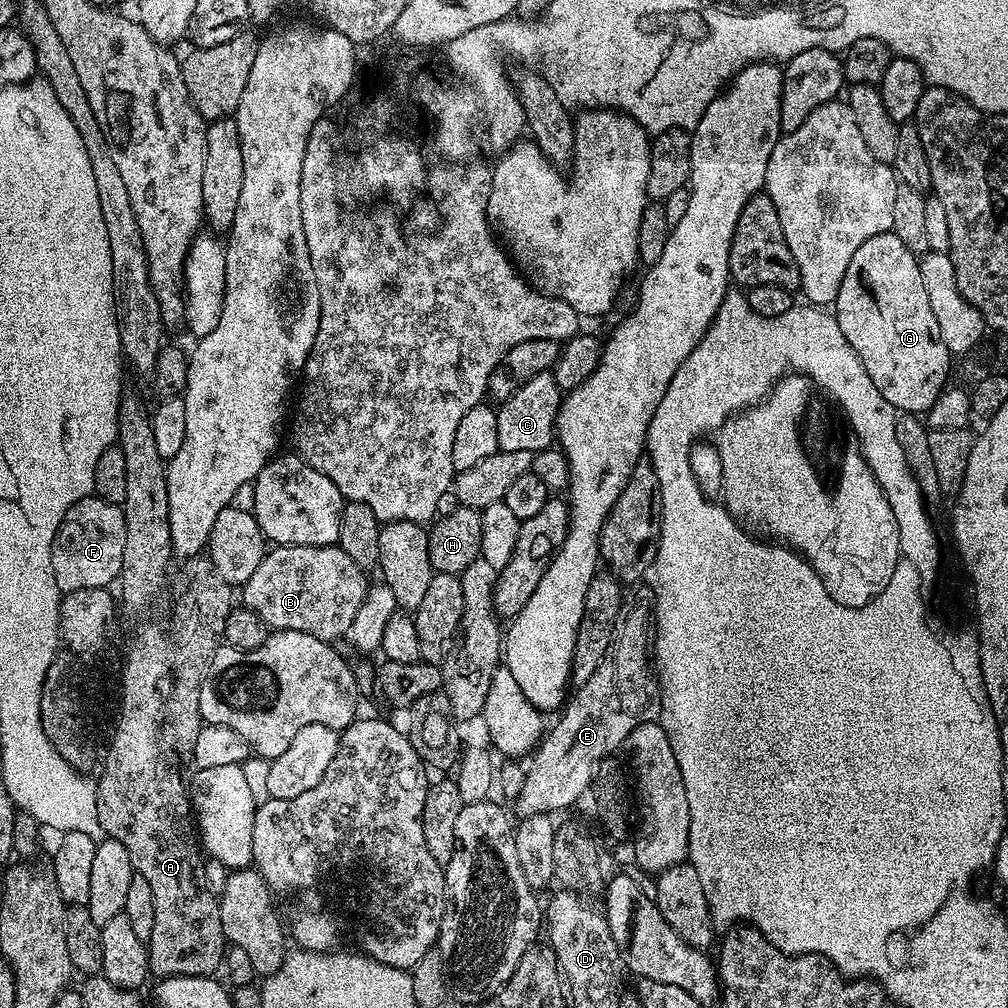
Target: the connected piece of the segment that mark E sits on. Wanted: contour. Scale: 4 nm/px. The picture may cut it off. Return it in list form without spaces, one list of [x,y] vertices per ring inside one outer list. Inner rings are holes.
[[[646,594],[639,595],[638,598],[634,599],[625,599],[621,606],[621,609],[618,610],[617,622],[614,624],[614,628],[616,629],[616,636],[611,635],[610,637],[610,644],[606,648],[606,652],[602,655],[602,660],[598,664],[598,670],[595,670],[594,674],[591,675],[590,679],[586,682],[585,685],[577,687],[575,691],[571,693],[567,697],[566,703],[563,705],[562,711],[559,713],[560,721],[557,722],[556,725],[549,727],[547,731],[545,731],[541,741],[539,744],[536,745],[534,751],[531,753],[530,759],[527,761],[529,764],[526,764],[526,771],[525,771],[525,786],[524,789],[520,794],[518,794],[516,800],[514,801],[514,807],[516,807],[517,817],[523,818],[530,815],[540,815],[542,813],[547,814],[556,814],[556,811],[559,808],[568,808],[571,806],[572,803],[575,802],[576,799],[579,798],[580,795],[587,793],[589,789],[592,787],[592,779],[596,777],[596,768],[601,764],[602,761],[609,759],[613,755],[612,752],[617,748],[617,750],[623,749],[624,743],[626,742],[626,738],[630,734],[630,730],[634,730],[640,724],[647,724],[649,722],[655,721],[657,717],[660,715],[660,708],[657,704],[654,704],[656,700],[654,700],[654,696],[652,696],[652,686],[648,688],[648,686],[644,686],[644,668],[642,668],[642,658],[640,658],[640,652],[642,652],[642,646],[644,646],[644,636],[645,631],[647,631],[647,609],[648,609],[648,602],[649,599],[647,598]],[[616,666],[620,666],[620,668],[626,668],[626,680],[638,680],[638,682],[634,682],[636,684],[636,688],[634,690],[626,690],[628,694],[634,694],[634,706],[630,708],[630,714],[626,716],[622,710],[620,710],[620,700],[618,700],[618,696],[616,696],[616,686],[614,686],[614,678],[618,676],[618,670],[616,670]]]

